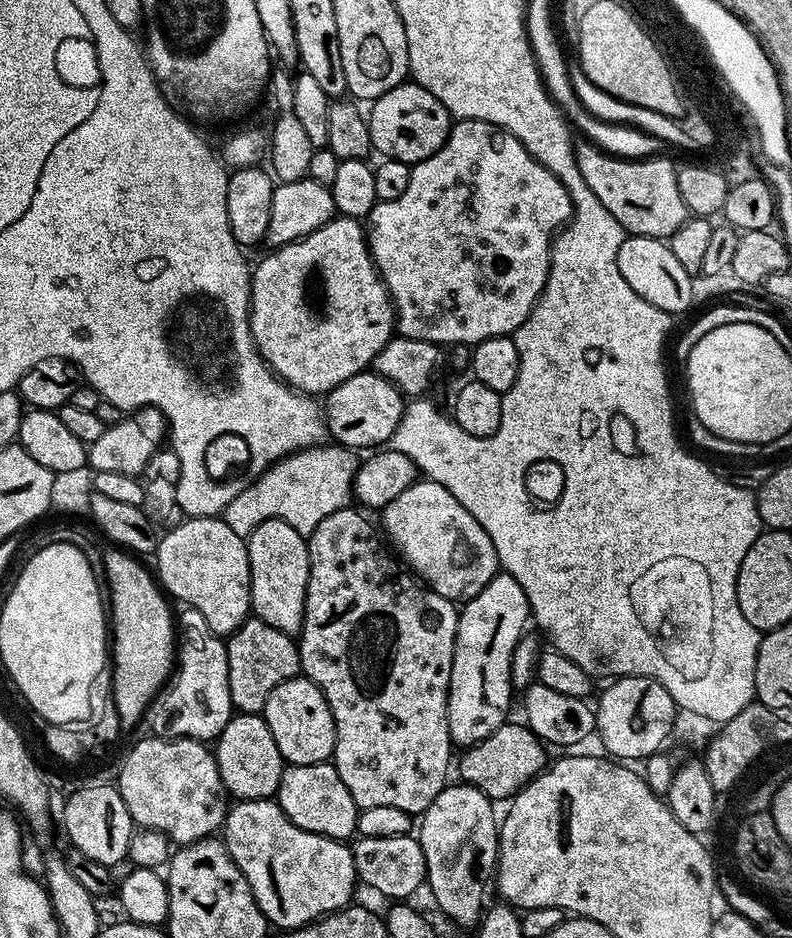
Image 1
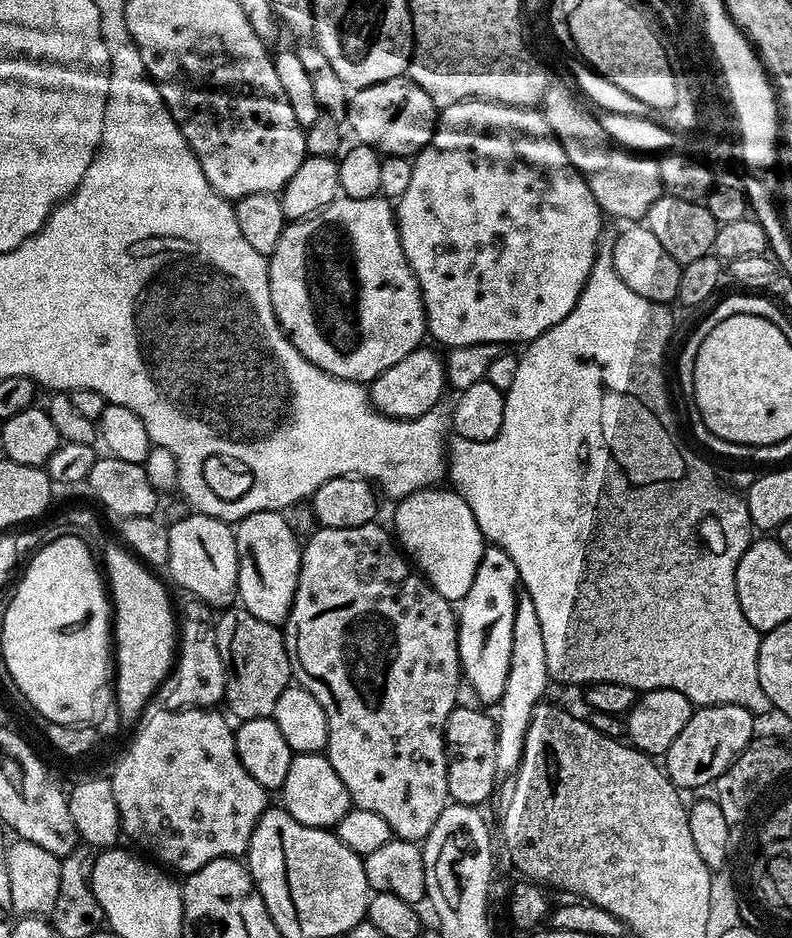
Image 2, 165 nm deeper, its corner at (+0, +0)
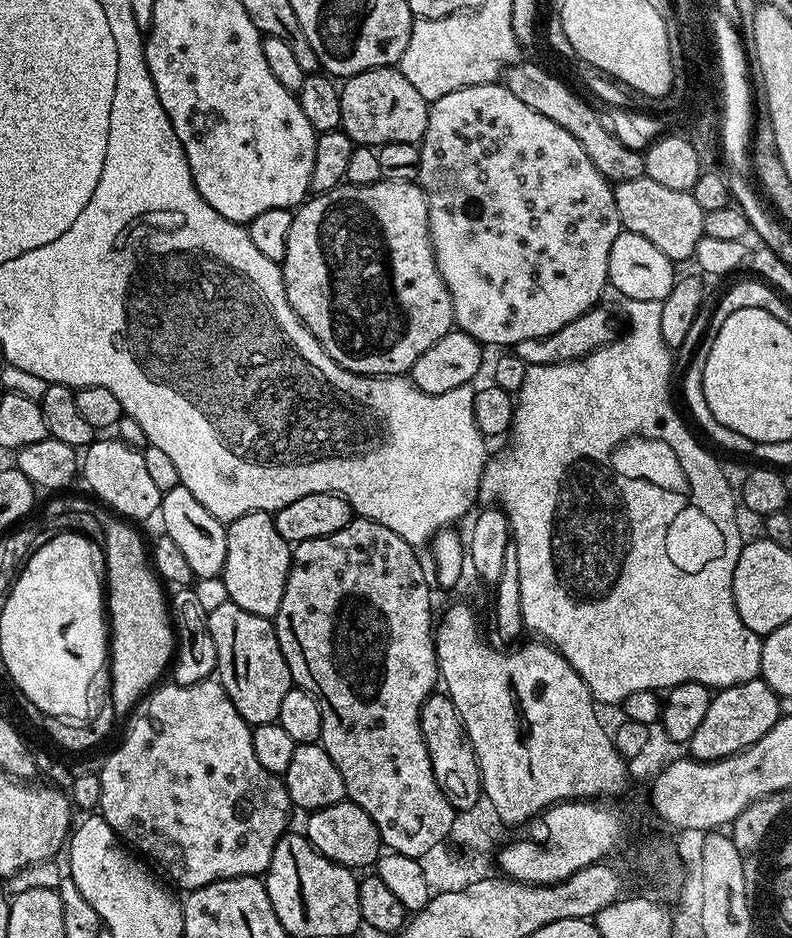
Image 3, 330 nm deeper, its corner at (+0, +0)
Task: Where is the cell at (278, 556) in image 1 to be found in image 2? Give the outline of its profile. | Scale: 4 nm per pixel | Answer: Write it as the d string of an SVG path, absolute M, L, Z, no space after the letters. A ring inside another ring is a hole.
M255 512L245 516L234 528L238 550L236 590L239 603L247 612L254 614L254 618L262 618L262 622L277 626L283 625L292 609L302 547L284 516L287 515L280 512Z

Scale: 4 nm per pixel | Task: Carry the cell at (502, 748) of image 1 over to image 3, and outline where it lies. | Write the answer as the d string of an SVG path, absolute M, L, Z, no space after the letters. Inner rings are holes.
M433 694L426 698L420 711L420 729L426 742L426 750L430 754L434 778L442 794L446 794L450 806L455 808L457 813L473 811L475 804L482 800L480 767L462 718L448 695Z

